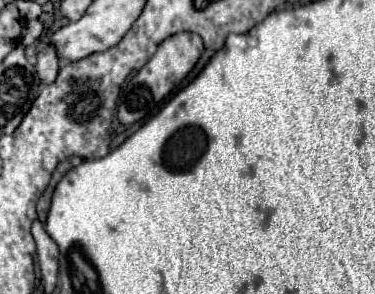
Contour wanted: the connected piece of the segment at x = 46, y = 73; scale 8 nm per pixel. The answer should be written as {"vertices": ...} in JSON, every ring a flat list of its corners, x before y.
{"vertices":[[47,46,45,50,39,52,37,74,39,74,41,82,45,82,45,84,55,82,57,72,59,72,59,66,61,66,61,60,59,60,59,54,57,54,55,46]]}

